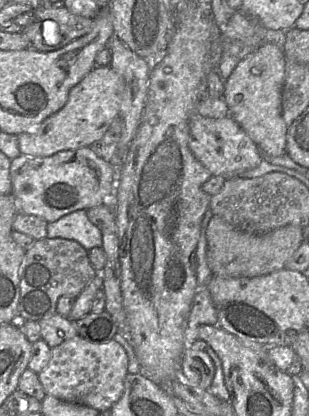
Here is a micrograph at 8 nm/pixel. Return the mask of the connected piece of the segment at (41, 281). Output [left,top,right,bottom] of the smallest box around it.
[18,237,96,322]

